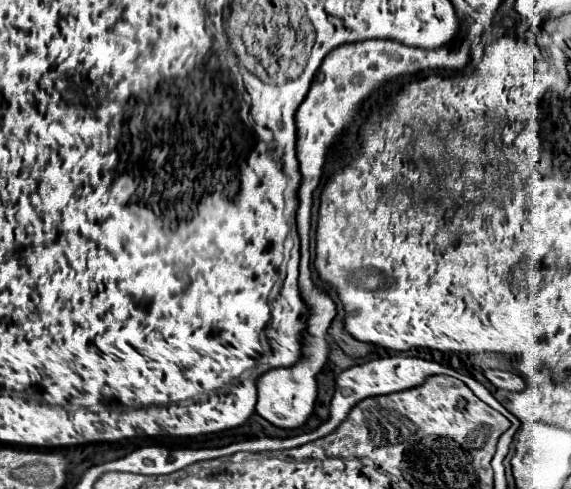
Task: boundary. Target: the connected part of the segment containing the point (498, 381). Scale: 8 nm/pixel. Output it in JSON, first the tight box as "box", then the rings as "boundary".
{"box":[484,369,526,391],"boundary":[[[486,369],[484,377],[498,389],[506,391],[522,391],[526,387],[524,379],[512,371],[500,371],[500,369]]]}

